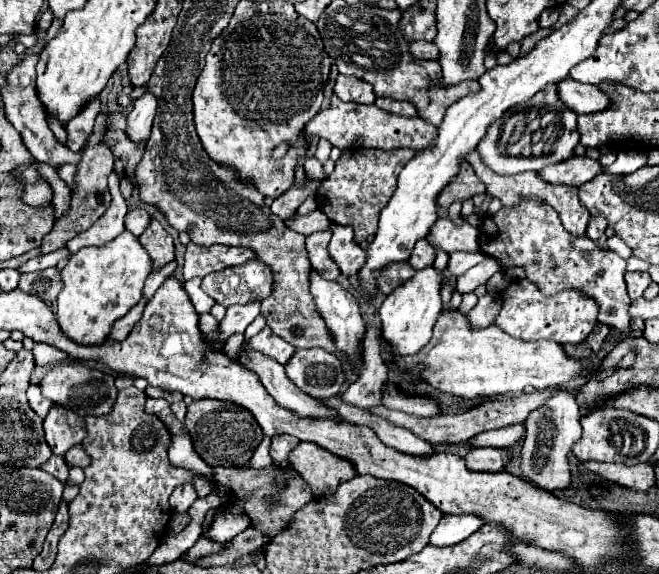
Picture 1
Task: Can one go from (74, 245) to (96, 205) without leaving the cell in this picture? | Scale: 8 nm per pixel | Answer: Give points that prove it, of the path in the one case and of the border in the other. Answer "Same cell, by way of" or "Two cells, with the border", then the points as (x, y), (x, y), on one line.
Two cells, with the border (66, 247), (66, 244), (72, 238), (90, 228), (110, 207), (112, 197), (109, 191), (109, 175), (115, 171)

